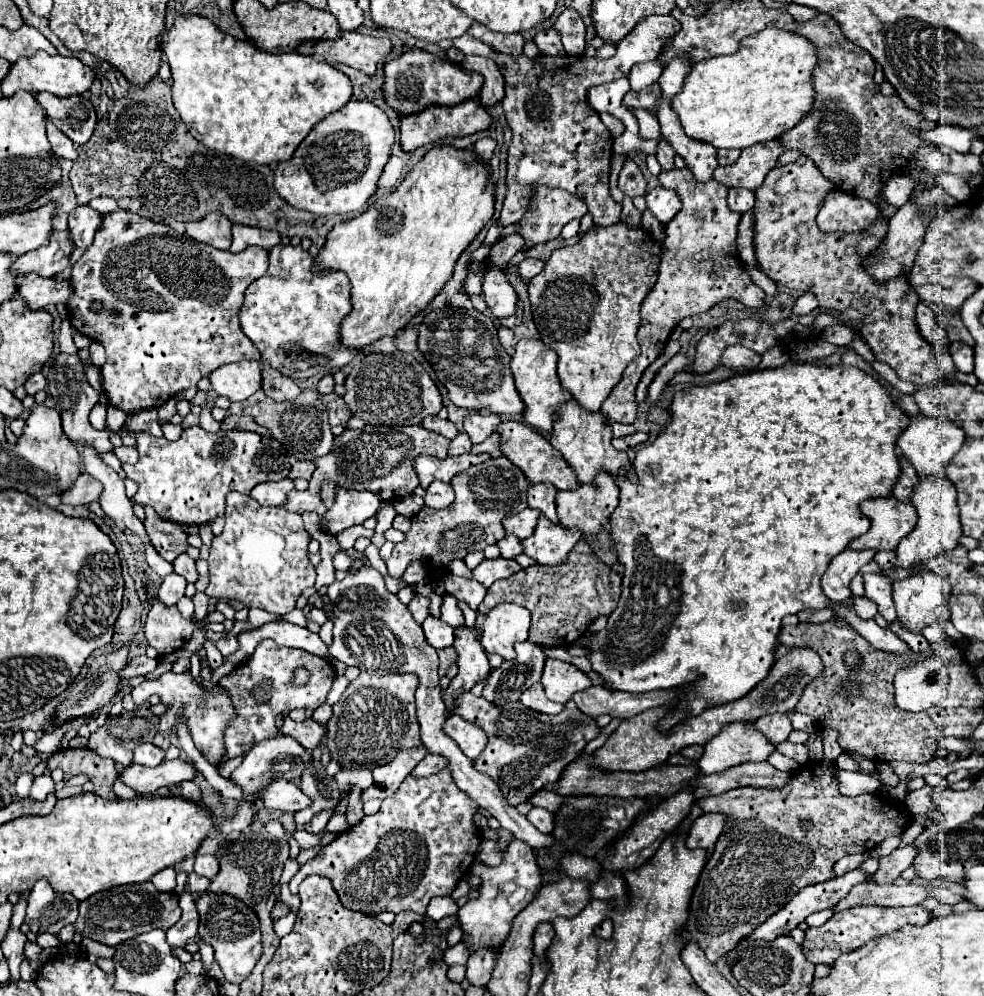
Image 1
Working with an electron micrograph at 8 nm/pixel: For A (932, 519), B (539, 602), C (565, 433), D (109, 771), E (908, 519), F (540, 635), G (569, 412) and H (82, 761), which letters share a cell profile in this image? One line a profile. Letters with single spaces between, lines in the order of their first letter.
A
B F
C G
D H
E

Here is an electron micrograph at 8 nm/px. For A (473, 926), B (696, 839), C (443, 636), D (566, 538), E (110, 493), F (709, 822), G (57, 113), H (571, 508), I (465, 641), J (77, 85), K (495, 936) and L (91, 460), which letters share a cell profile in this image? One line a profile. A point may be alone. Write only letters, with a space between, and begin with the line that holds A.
A K
B F
C
D
E L
G
H
I
J

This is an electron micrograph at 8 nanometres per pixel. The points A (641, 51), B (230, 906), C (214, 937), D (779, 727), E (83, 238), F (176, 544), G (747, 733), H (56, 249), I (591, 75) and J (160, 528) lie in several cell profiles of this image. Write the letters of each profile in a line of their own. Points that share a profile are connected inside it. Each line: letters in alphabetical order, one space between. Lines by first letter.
A I
B C
D
E
F J
G
H

